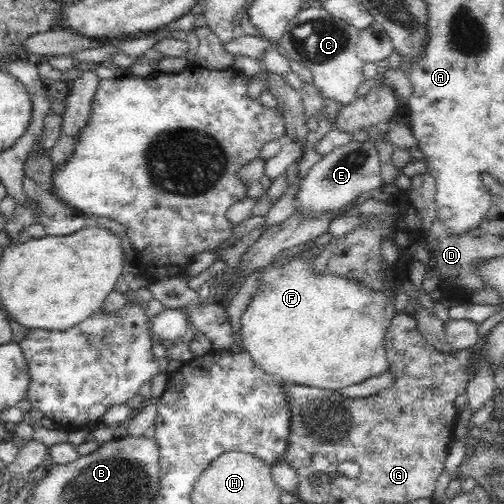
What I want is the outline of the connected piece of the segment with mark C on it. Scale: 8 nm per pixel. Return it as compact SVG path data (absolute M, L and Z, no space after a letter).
M322 5L318 8L306 6L288 23L278 46L287 57L310 71L313 85L324 97L346 106L358 98L356 90L365 80L364 64L356 50L358 32L354 25L322 10Z

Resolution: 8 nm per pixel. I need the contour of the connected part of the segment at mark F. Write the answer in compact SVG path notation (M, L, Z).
M296 256L287 257L285 261L279 261L276 264L270 264L266 269L262 269L261 278L259 279L259 288L254 292L251 302L246 308L246 312L242 314L241 325L241 347L252 360L260 367L266 374L275 375L281 383L299 384L300 386L310 386L312 388L321 388L322 390L339 390L352 386L353 384L360 384L372 376L380 376L382 372L389 368L388 356L386 353L386 343L384 343L384 336L386 330L390 326L390 321L398 314L395 310L395 300L389 299L382 290L374 292L362 287L358 280L348 280L334 275L316 275L314 270L310 269L311 259L302 259Z

